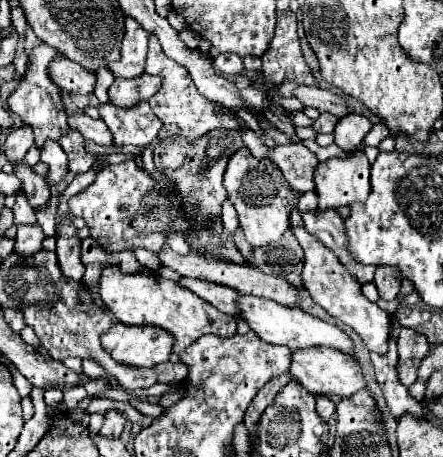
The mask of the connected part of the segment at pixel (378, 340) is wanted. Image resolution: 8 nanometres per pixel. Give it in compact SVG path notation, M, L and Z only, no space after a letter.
M296 227L296 229L292 229L292 233L294 233L294 237L298 239L298 243L304 249L302 281L304 281L304 289L310 293L310 297L314 299L314 303L318 303L320 307L324 307L338 321L350 325L364 339L364 343L366 343L366 347L370 351L386 353L386 341L388 341L388 335L390 335L390 319L388 319L388 313L382 311L376 303L370 303L362 295L358 279L312 233L308 233L304 227Z

